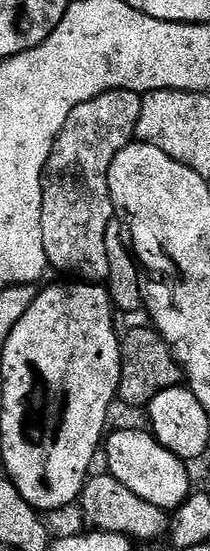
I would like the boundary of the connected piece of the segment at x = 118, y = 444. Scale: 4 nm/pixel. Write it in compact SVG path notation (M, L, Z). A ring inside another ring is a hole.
M111 431L104 442L104 457L108 462L107 471L113 478L125 484L130 492L147 500L165 512L174 512L183 505L192 492L190 474L185 459L177 457L162 445L151 431Z

